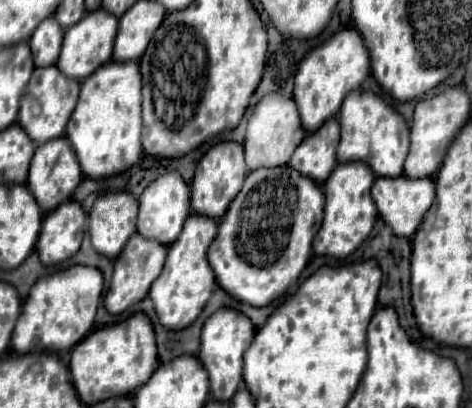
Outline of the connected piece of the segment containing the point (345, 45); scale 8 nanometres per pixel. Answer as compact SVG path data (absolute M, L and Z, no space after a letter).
M340 30L328 42L314 48L302 62L294 80L294 100L306 132L316 132L328 118L334 118L346 94L360 88L370 74L370 58L362 36L356 30Z

